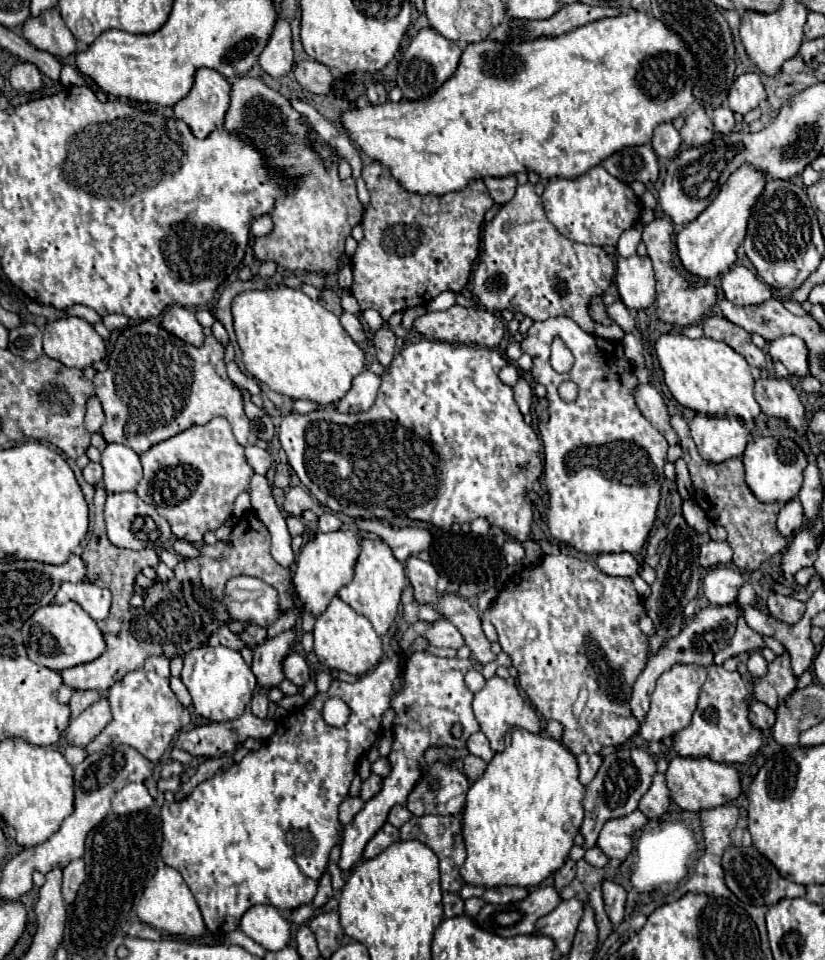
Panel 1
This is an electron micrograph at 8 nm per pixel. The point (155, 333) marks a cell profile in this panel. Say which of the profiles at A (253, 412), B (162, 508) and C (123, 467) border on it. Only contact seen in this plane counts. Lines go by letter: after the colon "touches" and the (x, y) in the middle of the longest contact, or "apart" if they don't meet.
A: touches (242, 403)
B: touches (200, 424)
C: touches (125, 445)

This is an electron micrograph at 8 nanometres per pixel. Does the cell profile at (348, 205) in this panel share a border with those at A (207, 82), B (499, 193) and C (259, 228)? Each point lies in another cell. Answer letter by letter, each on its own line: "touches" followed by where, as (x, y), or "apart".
A: touches (229, 102)
B: apart
C: touches (270, 231)

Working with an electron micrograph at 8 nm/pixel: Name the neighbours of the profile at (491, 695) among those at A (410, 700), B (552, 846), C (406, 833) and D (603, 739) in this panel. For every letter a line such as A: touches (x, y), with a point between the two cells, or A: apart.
A: touches (473, 713)
B: touches (513, 728)
C: apart
D: touches (533, 706)

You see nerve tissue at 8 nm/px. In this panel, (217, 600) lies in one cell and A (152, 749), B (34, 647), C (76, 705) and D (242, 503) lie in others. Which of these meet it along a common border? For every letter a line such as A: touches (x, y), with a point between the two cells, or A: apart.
A: touches (136, 669)
B: touches (92, 659)
C: touches (91, 688)
D: touches (243, 516)

